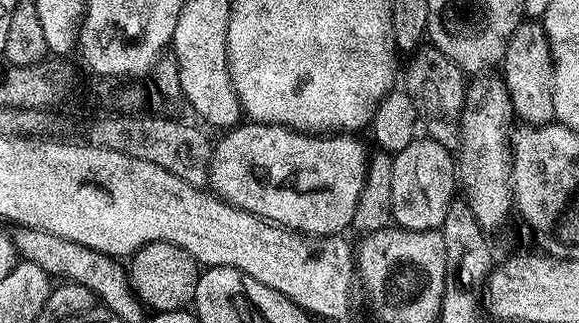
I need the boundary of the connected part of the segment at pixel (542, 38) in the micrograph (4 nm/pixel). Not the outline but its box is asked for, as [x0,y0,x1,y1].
[500,21,555,127]

